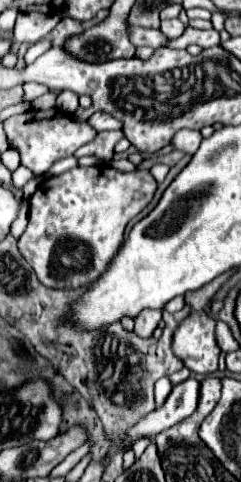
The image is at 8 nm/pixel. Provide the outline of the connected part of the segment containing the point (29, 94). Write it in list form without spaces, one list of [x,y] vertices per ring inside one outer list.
[[[34,82],[24,84],[24,96],[22,96],[22,102],[26,102],[26,104],[30,106],[34,98],[38,98],[38,96],[42,96],[42,94],[46,94],[46,92],[48,92],[48,88],[42,86],[42,84],[34,84]]]

